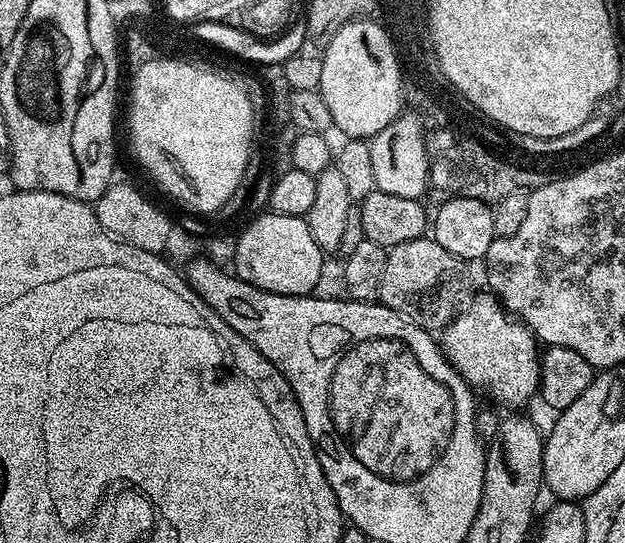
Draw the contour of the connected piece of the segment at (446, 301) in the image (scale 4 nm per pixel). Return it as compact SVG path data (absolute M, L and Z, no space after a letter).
M433 237L393 245L387 248L378 302L421 329L442 332L473 298L471 283L467 280L467 267L468 264L453 257L449 249L441 249Z

